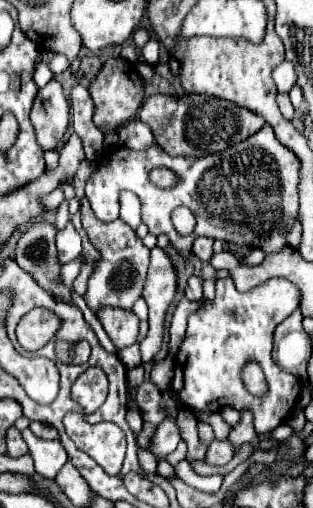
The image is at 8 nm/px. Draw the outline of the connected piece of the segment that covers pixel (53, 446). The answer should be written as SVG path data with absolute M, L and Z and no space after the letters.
M31 429L21 431L25 443L29 445L29 453L35 461L35 471L47 479L55 479L59 469L67 461L67 453L59 441L43 441L37 439Z

